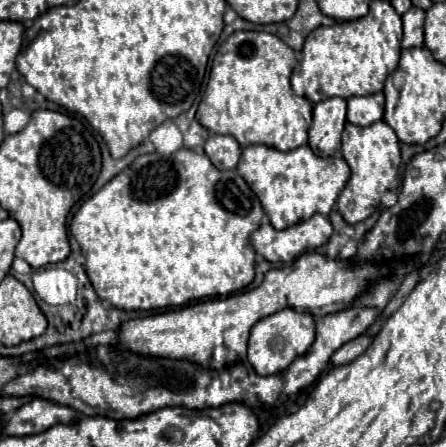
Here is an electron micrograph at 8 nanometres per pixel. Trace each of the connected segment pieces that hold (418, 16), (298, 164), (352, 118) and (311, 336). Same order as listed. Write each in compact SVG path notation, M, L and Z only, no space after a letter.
M410 8L404 16L404 38L402 48L414 48L424 44L424 10L422 8Z
M252 144L244 148L236 170L260 198L262 208L276 230L284 230L292 224L308 220L314 214L326 216L350 178L350 168L340 154L320 158L308 146L280 152L264 144Z
M372 94L362 98L348 98L348 114L346 120L356 126L374 124L384 116L384 94Z
M286 308L272 316L262 318L258 324L254 324L254 328L250 332L250 340L248 340L248 360L254 366L256 374L260 374L260 376L276 374L276 372L282 372L296 356L302 356L312 346L312 340L316 340L314 316Z

